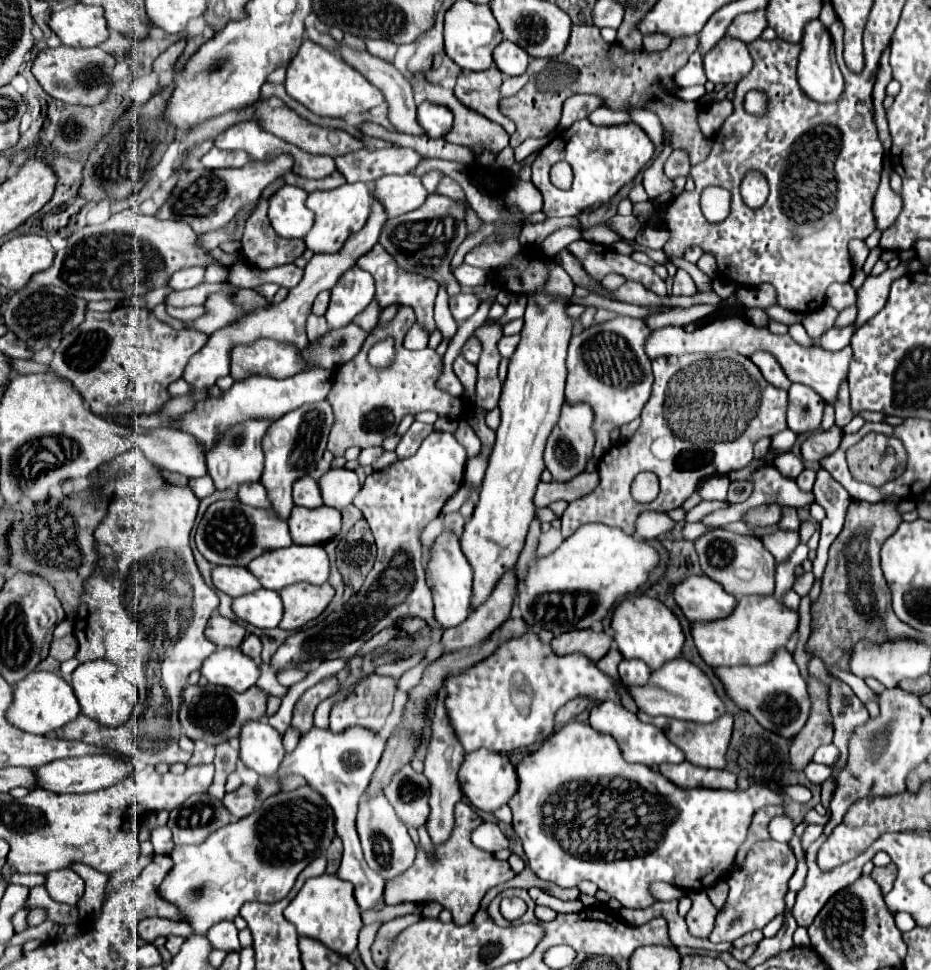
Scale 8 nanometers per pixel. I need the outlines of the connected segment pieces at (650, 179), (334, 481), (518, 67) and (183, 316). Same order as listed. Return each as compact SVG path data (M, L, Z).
M665 140L663 144L663 152L659 154L659 158L645 170L643 174L643 186L649 194L649 198L659 196L661 192L673 192L673 182L663 174L663 162L667 160L667 156L673 152L673 146L669 140Z
M329 468L319 480L319 490L323 496L323 504L331 508L345 508L353 502L355 494L361 490L359 478L353 470L347 468Z
M503 40L493 52L493 60L503 74L519 76L527 70L529 54L523 52L523 48L519 48L517 44L511 44L509 40Z
M167 306L167 312L169 316L181 320L181 322L191 322L191 320L197 320L205 314L205 306L189 306L189 308L173 308L173 306Z

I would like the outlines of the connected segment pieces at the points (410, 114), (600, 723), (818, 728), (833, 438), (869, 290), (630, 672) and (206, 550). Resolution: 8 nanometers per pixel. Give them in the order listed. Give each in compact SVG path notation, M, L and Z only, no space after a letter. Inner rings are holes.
M341 46L339 50L341 58L353 66L355 70L359 70L375 88L379 88L385 96L385 102L389 106L389 122L395 126L397 132L405 132L405 134L415 134L415 136L421 136L425 134L425 130L419 126L417 122L417 106L413 102L413 92L411 92L411 82L409 78L405 78L391 62L385 62L385 60L379 60L375 56L371 56L369 52L357 52L349 46Z
M601 702L599 706L595 704L591 708L591 714L589 714L589 724L597 730L597 732L603 732L603 734L609 734L615 738L615 742L619 744L621 748L621 754L627 762L637 762L637 764L645 764L649 768L657 768L659 764L663 762L671 762L671 764L679 764L683 762L683 752L671 744L667 740L667 736L663 736L663 732L659 728L655 728L653 724L645 724L641 722L635 714L631 714L629 710L625 710L621 704L615 704L615 702Z
M809 678L809 696L811 696L811 712L803 730L795 736L795 742L789 750L791 764L809 764L819 746L831 744L833 728L827 726L831 722L829 706L827 706L827 686L815 678Z
M839 426L813 432L801 446L803 460L819 460L819 458L835 452L841 444L841 438L843 438L843 430Z
M901 260L895 270L887 268L881 276L869 276L865 280L865 284L857 290L859 314L857 314L855 326L865 324L871 316L875 316L883 308L883 304L887 302L887 296L889 296L891 282L895 278L901 278L901 276L905 276L909 272L909 262L911 260Z
M623 660L619 664L619 676L625 684L631 686L643 686L649 682L651 676L651 668L647 664L643 664L643 660Z
M219 500L213 502L201 518L195 532L195 544L197 550L215 566L247 566L265 550L291 546L293 540L289 536L287 522L281 522L269 508L251 508L247 504L239 504L239 500Z

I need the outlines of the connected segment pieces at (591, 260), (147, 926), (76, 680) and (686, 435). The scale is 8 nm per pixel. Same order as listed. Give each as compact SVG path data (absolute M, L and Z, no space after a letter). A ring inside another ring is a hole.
M577 240L569 246L569 250L581 260L587 274L593 276L595 280L603 280L607 274L615 272L615 274L625 276L627 280L635 280L643 284L647 290L659 296L667 295L665 281L653 272L651 266L639 264L629 256L621 256L613 252L609 246L587 242L587 240Z
M145 918L137 926L137 934L141 938L145 938L147 942L153 942L157 936L171 936L171 934L189 938L193 934L193 930L185 922L175 922L175 920L167 920L167 918Z
M93 660L79 664L71 674L71 686L73 692L81 704L81 712L89 718L101 722L103 726L119 726L125 724L131 716L131 710L137 700L135 686L129 684L117 670L115 664L109 660Z
M719 352L719 354L687 354L687 356L671 356L653 360L653 394L641 412L641 426L629 442L615 444L599 462L601 484L593 494L583 496L571 502L561 516L561 534L569 538L579 526L589 522L601 522L613 528L621 528L625 534L635 534L635 522L641 512L669 512L681 508L681 504L695 494L697 486L715 474L729 474L731 470L743 468L753 460L753 444L763 436L775 436L777 432L787 428L787 394L775 386L771 386L759 372L759 368L745 356L737 352ZM649 470L657 474L661 492L655 502L639 504L631 498L631 482L633 478Z

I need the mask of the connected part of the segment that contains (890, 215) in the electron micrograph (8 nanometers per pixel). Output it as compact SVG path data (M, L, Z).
M884 162L881 174L881 186L875 198L875 216L877 216L877 228L887 230L887 224L895 220L895 216L901 212L901 198L891 190L890 171L893 168L891 162Z

